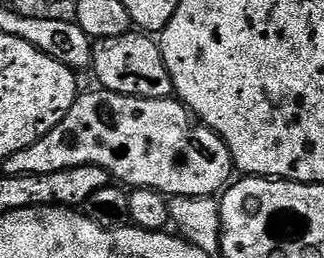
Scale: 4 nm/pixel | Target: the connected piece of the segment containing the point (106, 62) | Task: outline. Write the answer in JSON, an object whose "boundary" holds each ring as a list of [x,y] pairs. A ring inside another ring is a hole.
{"boundary":[[[133,30],[126,34],[118,34],[118,38],[102,38],[92,45],[91,71],[96,72],[96,80],[101,89],[114,94],[126,94],[130,98],[158,98],[169,99],[173,95],[170,70],[166,70],[166,62],[160,53],[159,43],[151,35],[139,30]]]}

